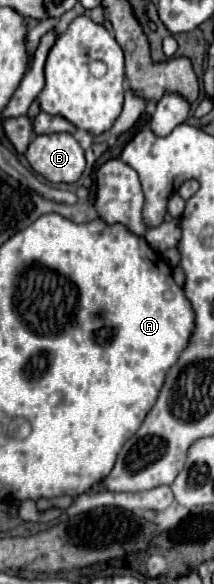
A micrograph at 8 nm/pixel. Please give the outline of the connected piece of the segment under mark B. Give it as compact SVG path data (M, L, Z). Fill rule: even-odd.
M69 132L35 136L25 158L37 174L55 184L73 184L85 170L83 150Z

